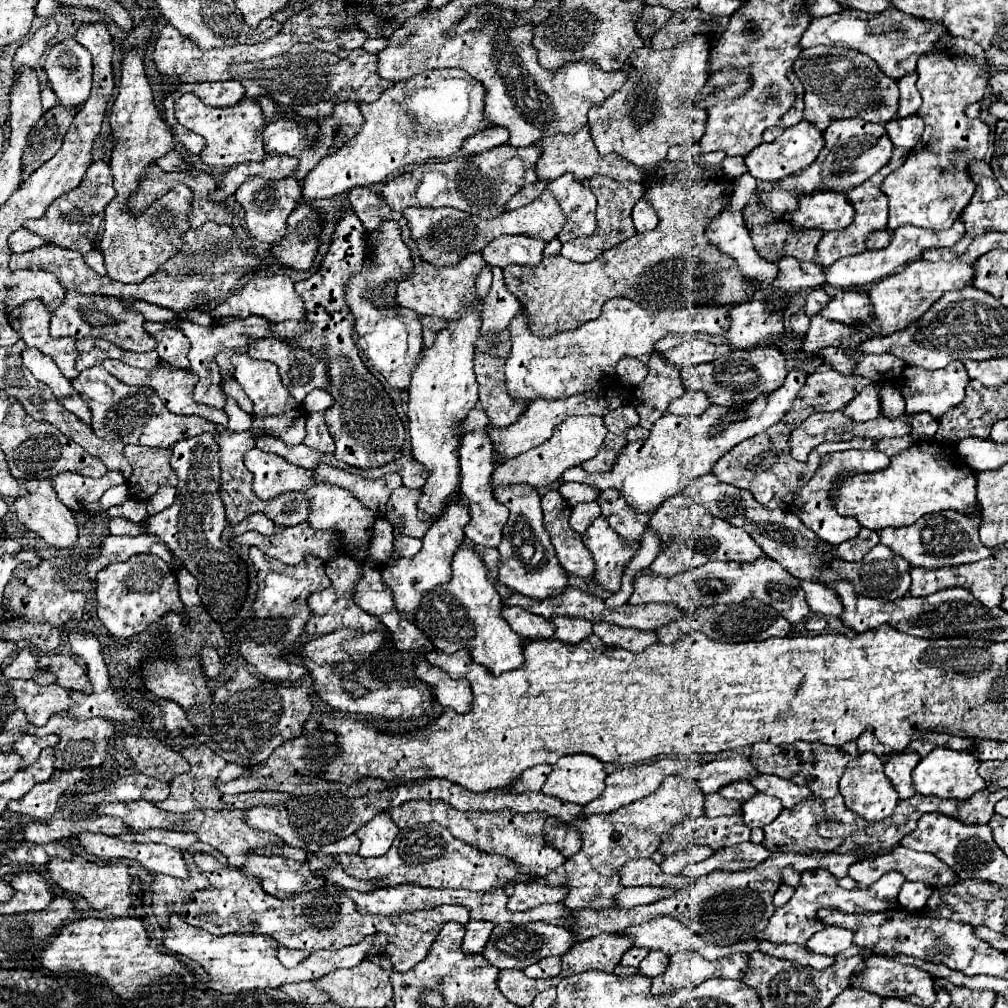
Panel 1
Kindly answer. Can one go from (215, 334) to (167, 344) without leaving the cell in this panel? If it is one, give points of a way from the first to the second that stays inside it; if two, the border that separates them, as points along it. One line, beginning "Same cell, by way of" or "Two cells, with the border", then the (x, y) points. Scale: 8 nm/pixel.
Two cells, with the border (145, 321), (173, 325), (181, 329), (181, 332), (188, 337), (191, 343), (190, 350), (188, 351), (190, 366), (187, 368)

